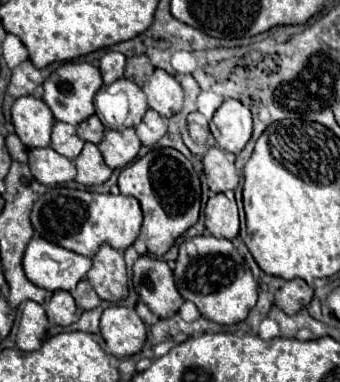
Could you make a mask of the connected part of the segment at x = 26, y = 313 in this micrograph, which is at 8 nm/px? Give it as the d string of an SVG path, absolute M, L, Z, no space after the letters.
M33 300L22 303L22 316L19 322L16 338L17 348L21 350L39 350L47 336L47 316L41 304Z

